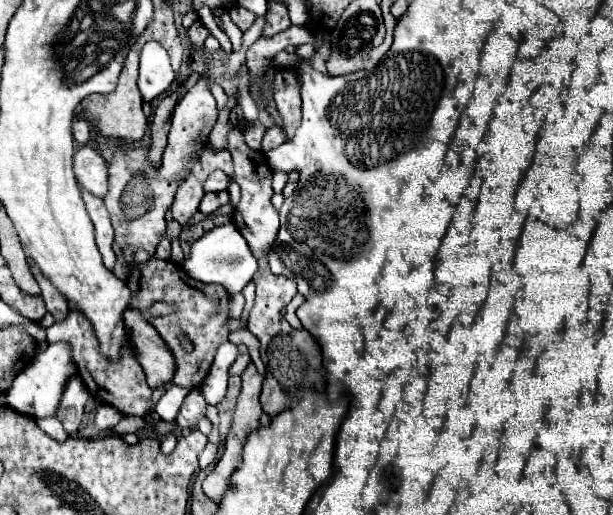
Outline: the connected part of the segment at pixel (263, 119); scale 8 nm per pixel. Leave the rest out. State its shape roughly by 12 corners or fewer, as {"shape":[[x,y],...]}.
{"shape":[[265,109],[257,123],[246,122],[242,130],[247,145],[260,151],[263,133],[273,123]]}

